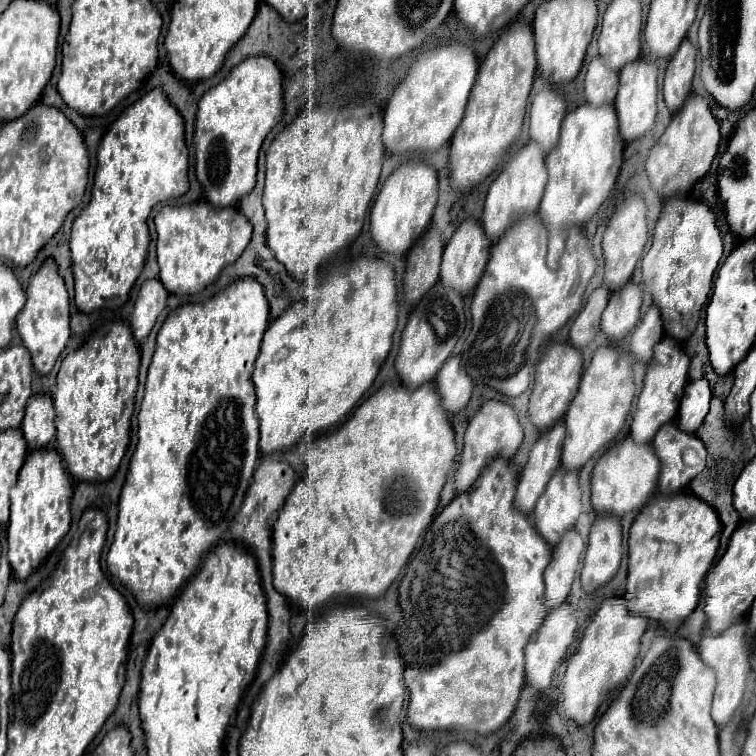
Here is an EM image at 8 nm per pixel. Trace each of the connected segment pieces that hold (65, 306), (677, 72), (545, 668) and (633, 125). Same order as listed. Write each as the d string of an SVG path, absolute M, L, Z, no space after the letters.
M46 258L38 272L30 278L26 288L26 304L22 312L18 312L16 330L22 338L22 344L32 354L32 364L38 374L48 374L60 352L66 348L70 338L70 300L64 278L60 276L58 264L54 258Z
M684 38L680 48L674 52L674 56L668 62L662 86L664 102L672 114L682 106L684 98L690 92L694 68L696 68L696 48L690 44L688 38Z
M570 602L562 604L562 608L554 608L550 610L550 614L546 616L546 620L542 622L542 626L538 628L538 632L530 638L528 646L524 648L526 654L526 682L538 690L544 690L550 686L552 674L558 666L558 662L564 658L568 646L574 640L574 630L576 630L576 610Z
M634 60L634 64L626 64L626 68L620 70L620 88L614 100L616 112L618 112L618 124L620 132L626 142L632 142L640 136L644 136L656 118L656 78L658 78L658 68L654 62L646 60Z

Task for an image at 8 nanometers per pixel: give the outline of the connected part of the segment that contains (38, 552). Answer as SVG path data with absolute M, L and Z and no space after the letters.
M54 448L28 452L18 472L18 482L10 494L12 506L8 522L8 560L18 578L28 578L68 532L72 490L72 478L64 470L62 456Z

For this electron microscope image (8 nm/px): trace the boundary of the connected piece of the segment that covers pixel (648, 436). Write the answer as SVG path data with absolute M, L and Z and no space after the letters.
M666 336L654 346L654 360L650 360L648 364L644 386L638 396L636 414L634 414L632 428L630 428L630 436L634 438L634 442L650 444L654 438L654 432L658 432L662 424L676 418L678 404L682 400L682 392L688 382L688 366L690 366L690 358L686 356L686 352L682 352L682 346L676 340L670 340Z

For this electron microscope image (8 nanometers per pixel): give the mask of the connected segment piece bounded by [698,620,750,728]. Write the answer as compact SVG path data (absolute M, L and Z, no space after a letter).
M738 620L726 632L722 632L718 636L710 634L708 630L704 630L702 640L698 644L698 654L702 656L702 662L708 664L716 672L716 690L714 690L714 702L712 702L712 718L714 718L718 728L724 726L730 720L730 716L738 708L738 704L742 700L742 694L744 694L744 688L746 688L746 676L748 676L748 670L750 670L750 662L748 662L744 636L746 636L746 622Z

